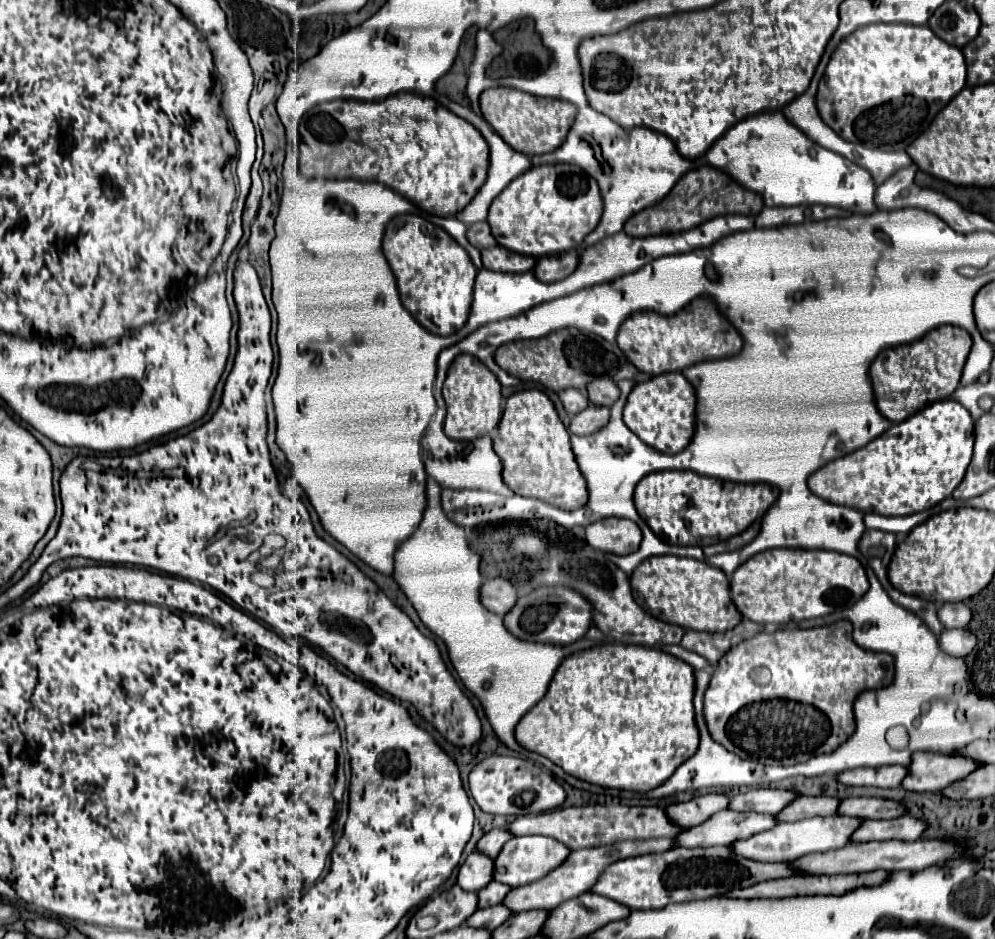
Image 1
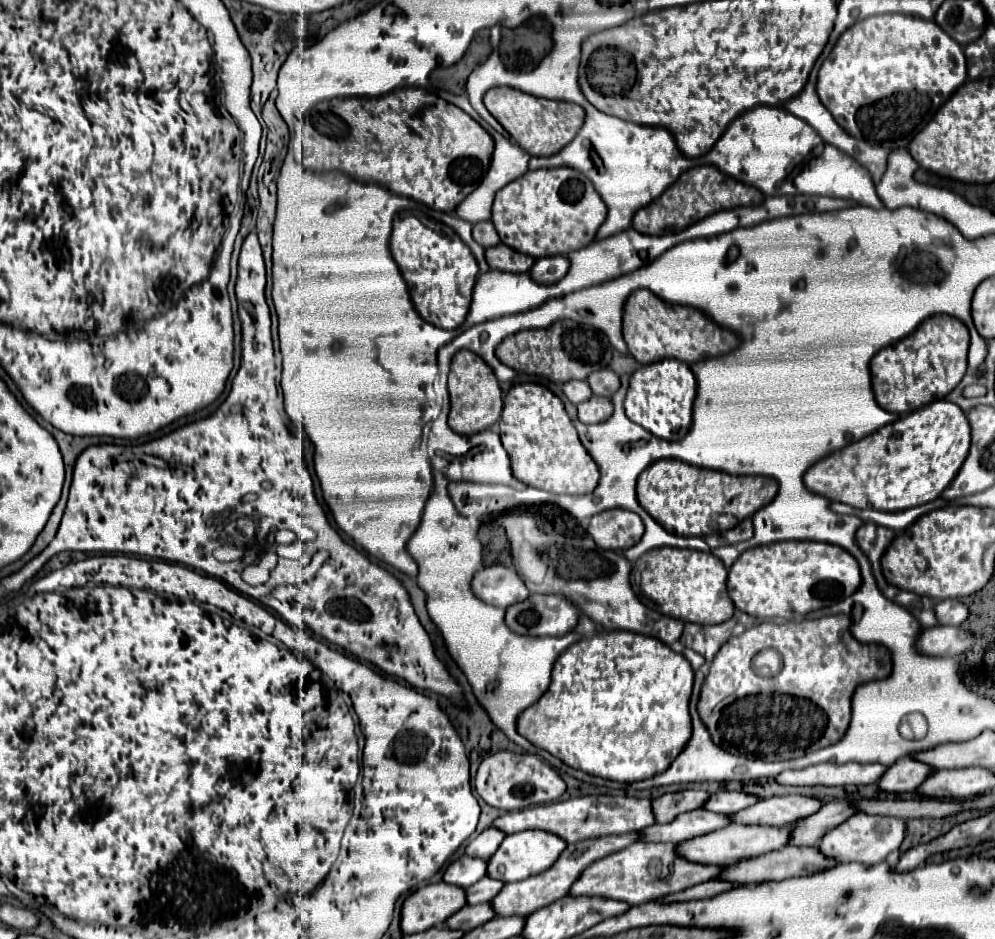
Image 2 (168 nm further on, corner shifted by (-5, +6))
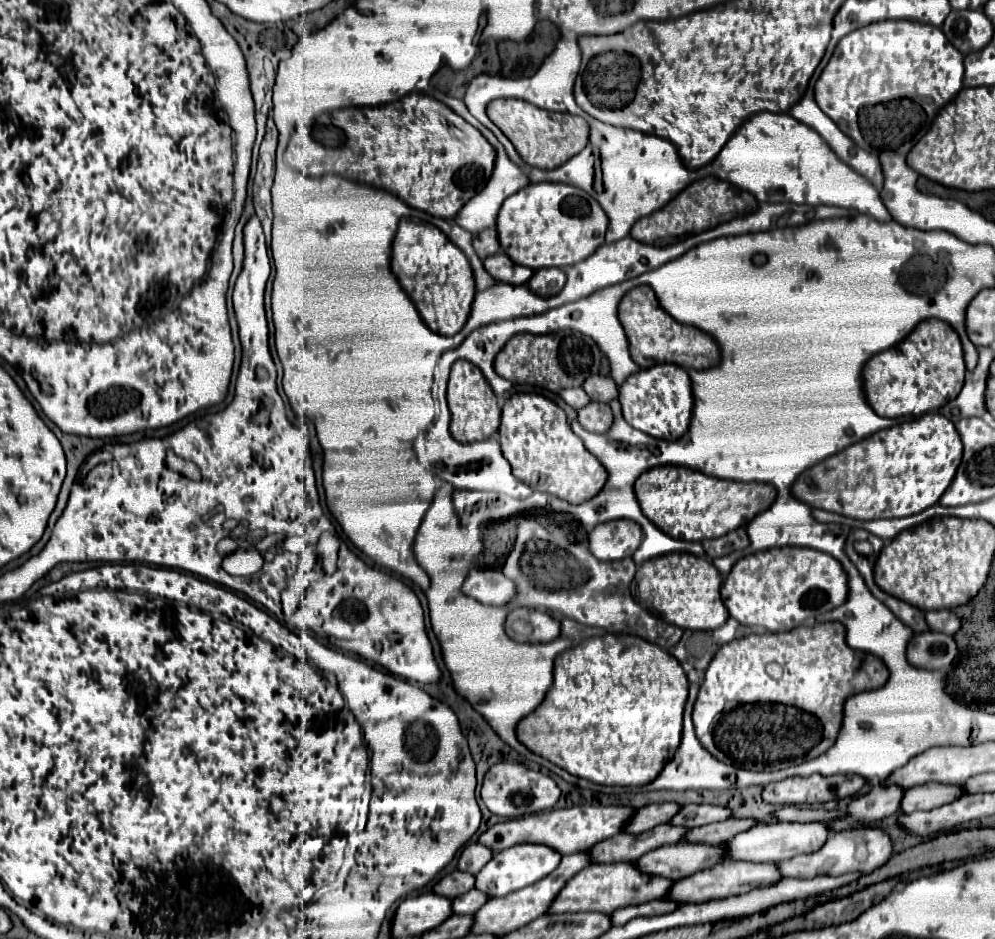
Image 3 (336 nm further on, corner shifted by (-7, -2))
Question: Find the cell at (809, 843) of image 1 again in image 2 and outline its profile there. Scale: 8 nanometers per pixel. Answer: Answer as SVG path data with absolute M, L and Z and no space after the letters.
M731 823L731 827L723 827L721 831L713 831L709 835L697 837L693 841L685 841L681 843L681 851L683 855L689 855L689 859L693 859L695 863L719 863L719 865L731 865L737 863L737 859L751 859L769 851L777 851L783 849L789 839L791 839L791 831L793 827L761 827L761 825L737 825Z

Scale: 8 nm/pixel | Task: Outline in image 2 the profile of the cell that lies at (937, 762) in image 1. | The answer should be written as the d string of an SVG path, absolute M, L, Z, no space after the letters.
M907 755L887 769L887 773L881 777L879 787L891 793L915 791L925 779L929 779L929 775L933 775L933 771L935 769L931 765L919 763L915 757Z

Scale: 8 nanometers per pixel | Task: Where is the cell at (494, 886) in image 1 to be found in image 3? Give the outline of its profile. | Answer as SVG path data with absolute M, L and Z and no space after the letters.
M471 889L469 893L455 897L451 901L451 907L453 907L453 913L457 913L457 915L473 915L475 911L479 911L479 907L483 907L483 903L487 899L489 897L487 895L481 895L481 891Z

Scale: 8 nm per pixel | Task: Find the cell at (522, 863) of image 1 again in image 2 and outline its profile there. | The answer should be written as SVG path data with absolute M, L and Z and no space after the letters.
M521 831L521 833L507 835L505 841L501 843L501 847L497 849L497 853L489 859L487 877L499 879L503 883L529 879L533 875L547 871L557 861L557 857L563 853L565 847L567 847L567 843L559 835L553 835L549 831Z

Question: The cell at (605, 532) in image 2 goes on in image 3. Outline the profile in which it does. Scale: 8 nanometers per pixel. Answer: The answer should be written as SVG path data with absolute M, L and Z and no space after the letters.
M609 521L589 533L589 549L599 561L631 557L641 543L641 529L633 521Z

